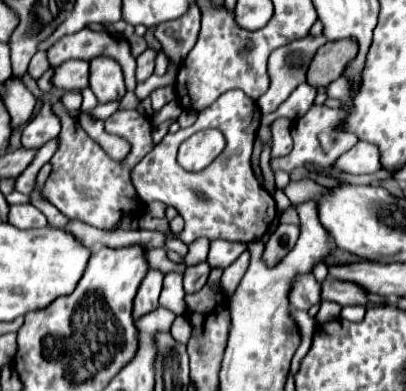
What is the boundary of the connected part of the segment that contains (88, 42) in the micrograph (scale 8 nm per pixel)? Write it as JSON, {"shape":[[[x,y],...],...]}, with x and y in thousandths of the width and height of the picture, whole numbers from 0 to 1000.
{"shape":[[[202,74],[177,90],[148,95],[123,125],[118,125],[118,156],[128,171],[148,166],[163,151],[207,151],[222,156],[236,141],[266,141],[286,151],[300,166],[315,238],[330,238],[335,228],[335,156],[320,141],[320,115],[310,100],[286,100],[266,84],[236,84],[227,74]]]}

